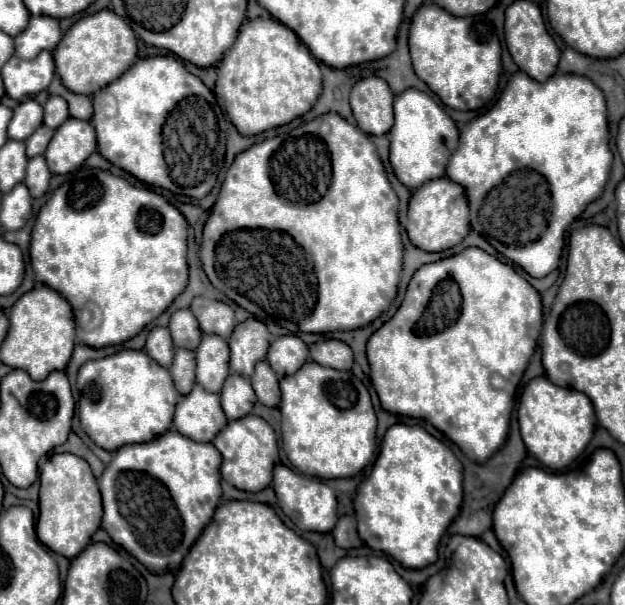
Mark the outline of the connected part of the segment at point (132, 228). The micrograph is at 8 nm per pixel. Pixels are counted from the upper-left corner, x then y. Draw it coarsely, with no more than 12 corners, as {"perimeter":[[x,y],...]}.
{"perimeter":[[81,167],[41,207],[37,281],[121,345],[189,281],[165,197]]}

